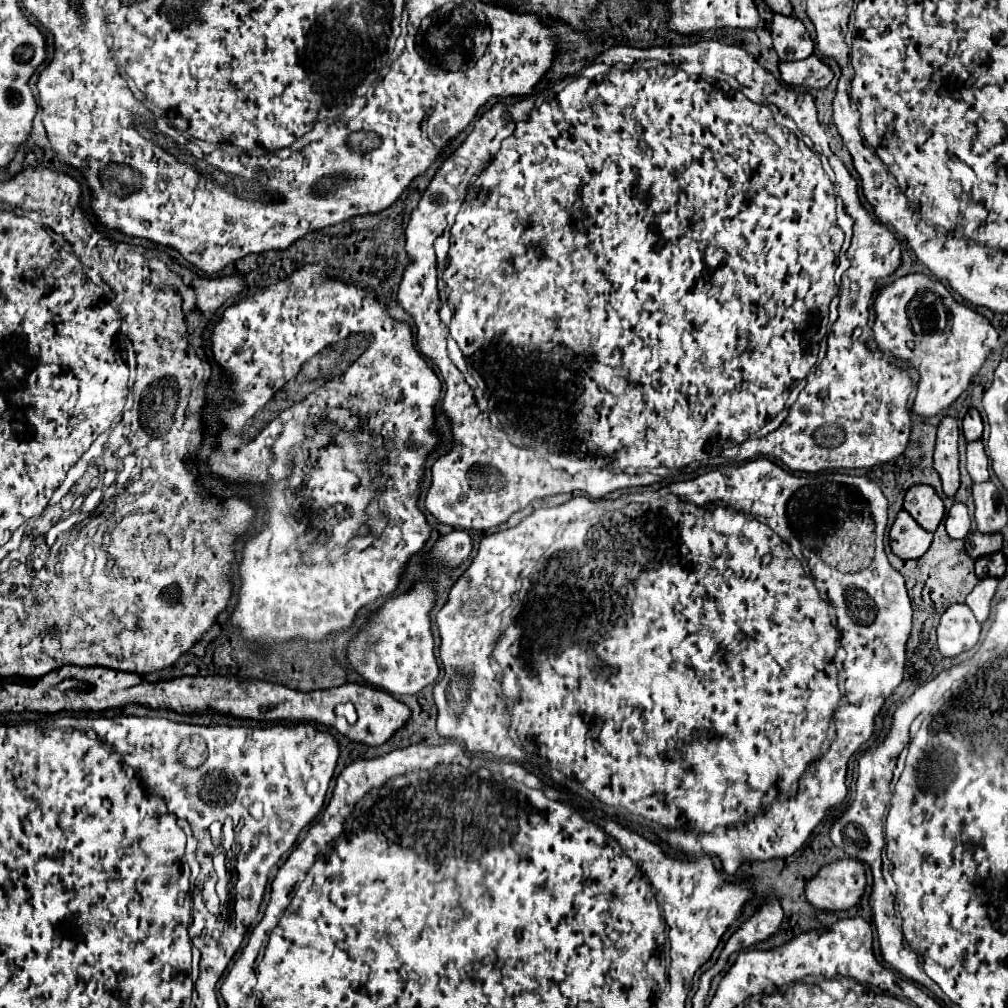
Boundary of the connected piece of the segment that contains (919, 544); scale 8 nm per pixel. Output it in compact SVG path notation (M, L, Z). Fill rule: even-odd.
M899 511L891 531L889 531L889 545L899 559L919 559L931 545L933 535L923 531L917 521L907 513Z

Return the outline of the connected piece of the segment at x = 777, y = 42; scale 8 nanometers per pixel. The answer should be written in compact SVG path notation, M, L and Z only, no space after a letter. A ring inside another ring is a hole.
M775 15L771 23L771 37L781 61L807 59L815 49L805 25L795 17Z

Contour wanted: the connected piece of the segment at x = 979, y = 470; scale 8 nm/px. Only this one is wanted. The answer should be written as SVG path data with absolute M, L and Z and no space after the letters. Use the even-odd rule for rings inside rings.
M981 441L967 443L967 471L973 483L989 481L989 457Z

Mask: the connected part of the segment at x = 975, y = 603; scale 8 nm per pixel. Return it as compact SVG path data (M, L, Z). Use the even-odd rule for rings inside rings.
M983 579L977 583L977 587L967 595L967 605L971 607L975 619L983 623L989 617L991 611L991 599L995 595L997 581L995 579Z

